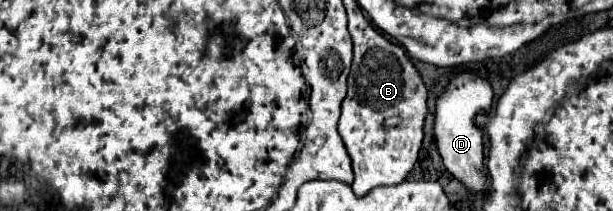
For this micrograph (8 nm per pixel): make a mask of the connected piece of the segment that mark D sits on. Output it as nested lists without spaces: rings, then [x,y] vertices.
[[[463,71],[463,73],[455,75],[447,83],[447,87],[437,97],[437,103],[435,103],[435,139],[437,139],[439,153],[443,157],[443,163],[445,163],[447,171],[453,177],[457,177],[459,181],[463,181],[467,185],[467,189],[471,189],[471,191],[485,191],[485,185],[487,185],[487,177],[483,171],[483,133],[475,125],[473,119],[479,111],[489,111],[491,103],[493,103],[493,89],[491,89],[489,81],[479,77],[477,73],[471,73],[471,71]]]

